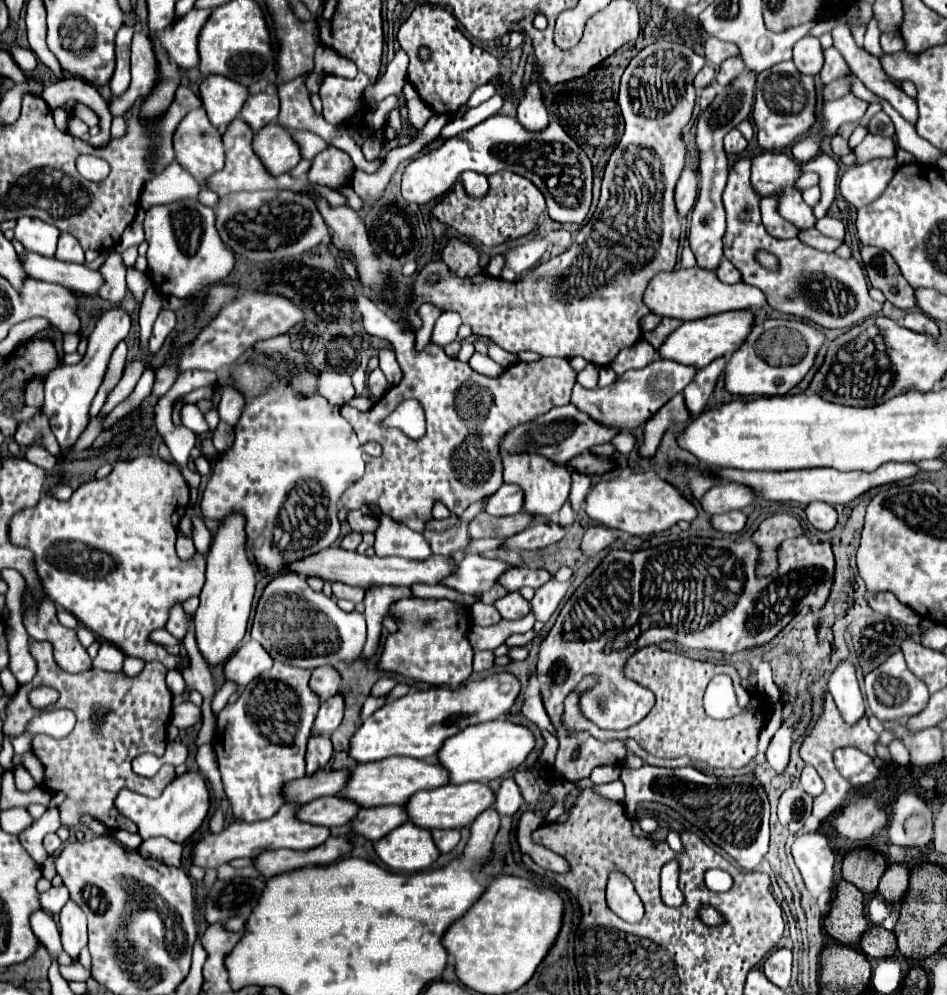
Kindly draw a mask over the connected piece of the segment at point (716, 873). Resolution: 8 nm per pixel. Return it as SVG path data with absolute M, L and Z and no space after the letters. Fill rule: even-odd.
M707 869L705 871L705 885L711 891L729 891L733 885L733 879L727 871L721 869Z

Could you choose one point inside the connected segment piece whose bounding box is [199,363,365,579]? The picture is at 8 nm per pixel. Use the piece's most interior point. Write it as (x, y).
(280, 439)

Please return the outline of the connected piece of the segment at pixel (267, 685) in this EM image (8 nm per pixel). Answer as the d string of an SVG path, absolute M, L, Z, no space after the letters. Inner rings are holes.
M275 663L273 669L243 687L239 699L217 715L213 749L233 815L241 821L273 817L285 803L281 787L305 777L307 739L319 709L319 699L307 685L309 675L311 671Z

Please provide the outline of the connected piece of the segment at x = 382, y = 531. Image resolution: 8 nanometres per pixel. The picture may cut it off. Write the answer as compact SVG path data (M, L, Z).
M387 515L379 517L375 537L375 553L379 557L397 555L405 559L427 559L431 555L431 547L421 533L411 531L407 525L397 523Z

